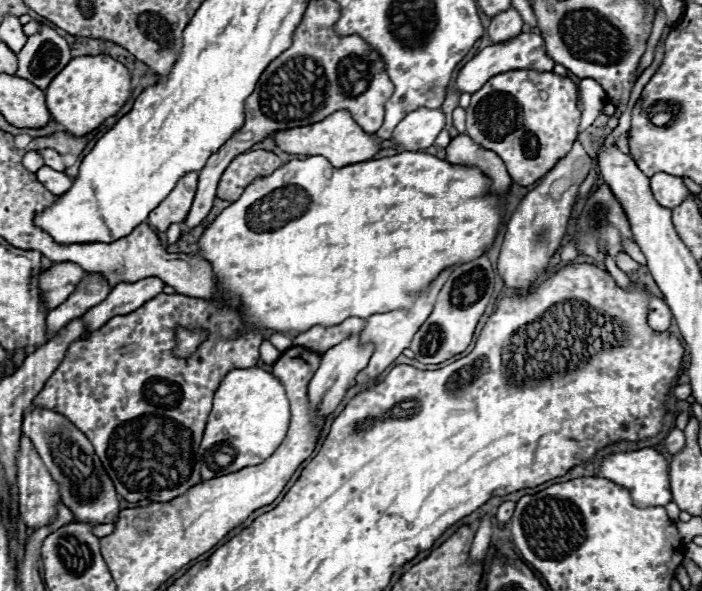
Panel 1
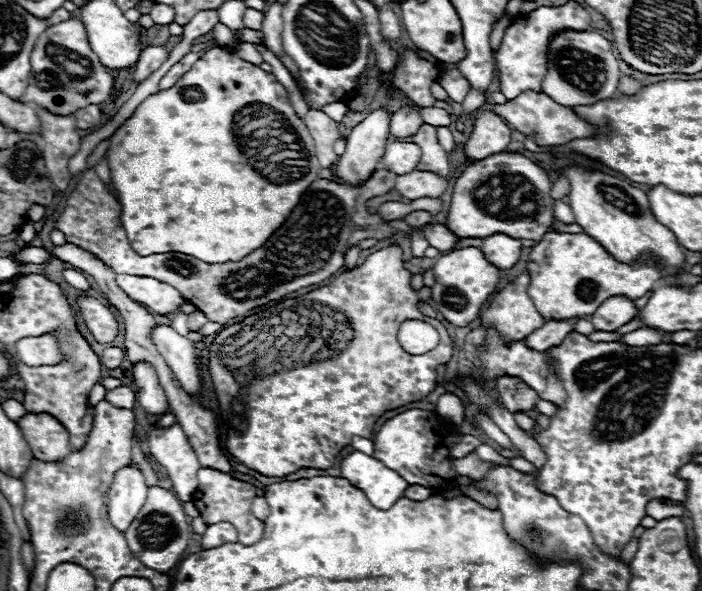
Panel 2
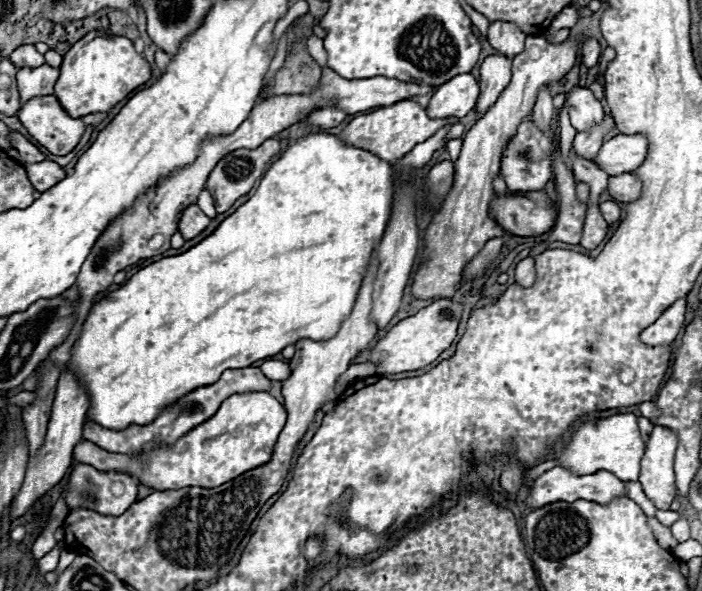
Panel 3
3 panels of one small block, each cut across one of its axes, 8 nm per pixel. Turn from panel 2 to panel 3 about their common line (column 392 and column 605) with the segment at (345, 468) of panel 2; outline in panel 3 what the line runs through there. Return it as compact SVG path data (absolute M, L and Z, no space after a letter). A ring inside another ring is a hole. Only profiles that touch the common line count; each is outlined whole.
M554 466L550 470L546 470L544 474L540 474L534 484L530 486L530 492L528 492L528 506L532 510L536 508L542 508L546 504L552 504L552 502L576 502L576 500L588 500L588 502L598 502L598 504L608 504L612 498L618 498L618 496L624 496L624 482L618 480L612 472L596 472L596 474L588 474L588 476L574 476L570 474L568 470L560 468L560 466Z

